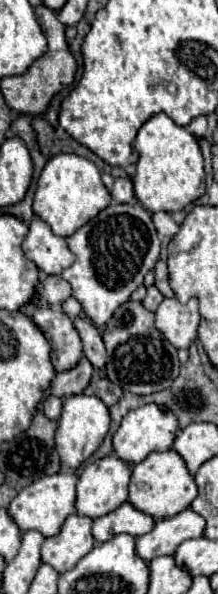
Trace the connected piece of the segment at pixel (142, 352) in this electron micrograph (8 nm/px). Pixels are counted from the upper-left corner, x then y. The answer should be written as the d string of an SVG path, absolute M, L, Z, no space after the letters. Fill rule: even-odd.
M124 302L124 306L120 306L112 316L110 324L106 324L102 338L108 350L104 372L122 390L132 394L152 394L174 382L180 368L176 348L170 342L164 342L160 330L154 328L154 312L144 308L142 302Z

